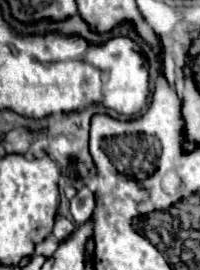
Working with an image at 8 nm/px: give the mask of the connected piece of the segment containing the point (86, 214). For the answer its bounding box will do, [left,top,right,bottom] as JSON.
[72,188,94,226]

